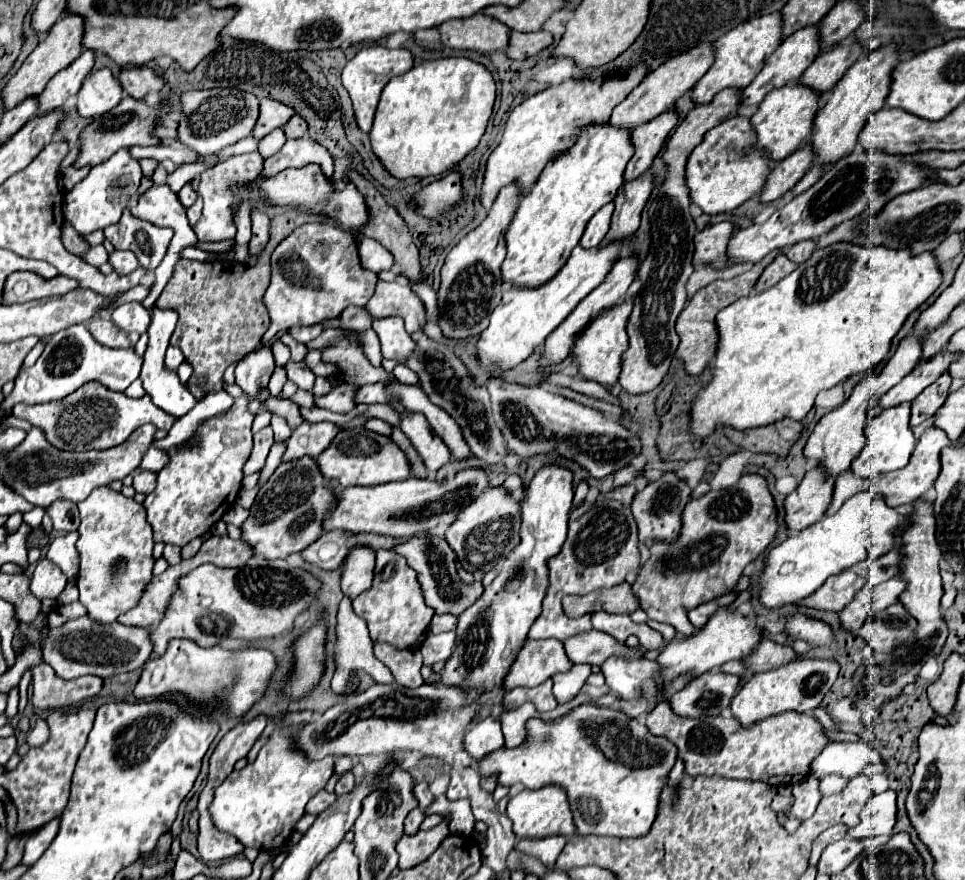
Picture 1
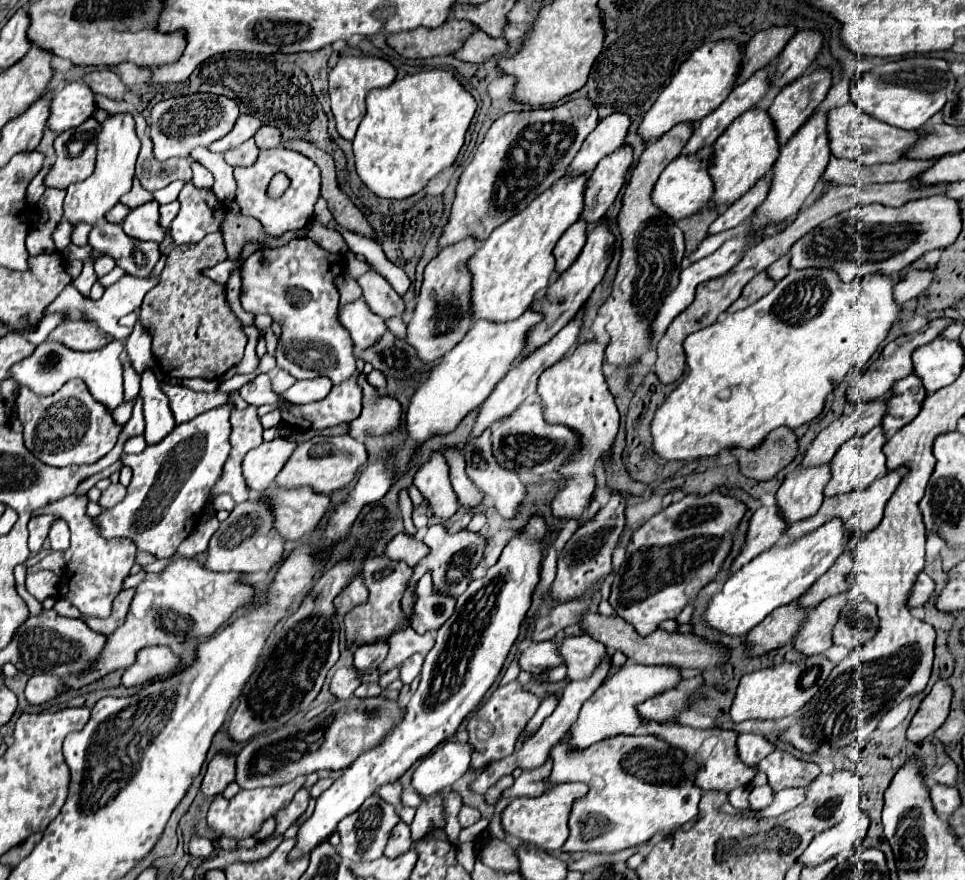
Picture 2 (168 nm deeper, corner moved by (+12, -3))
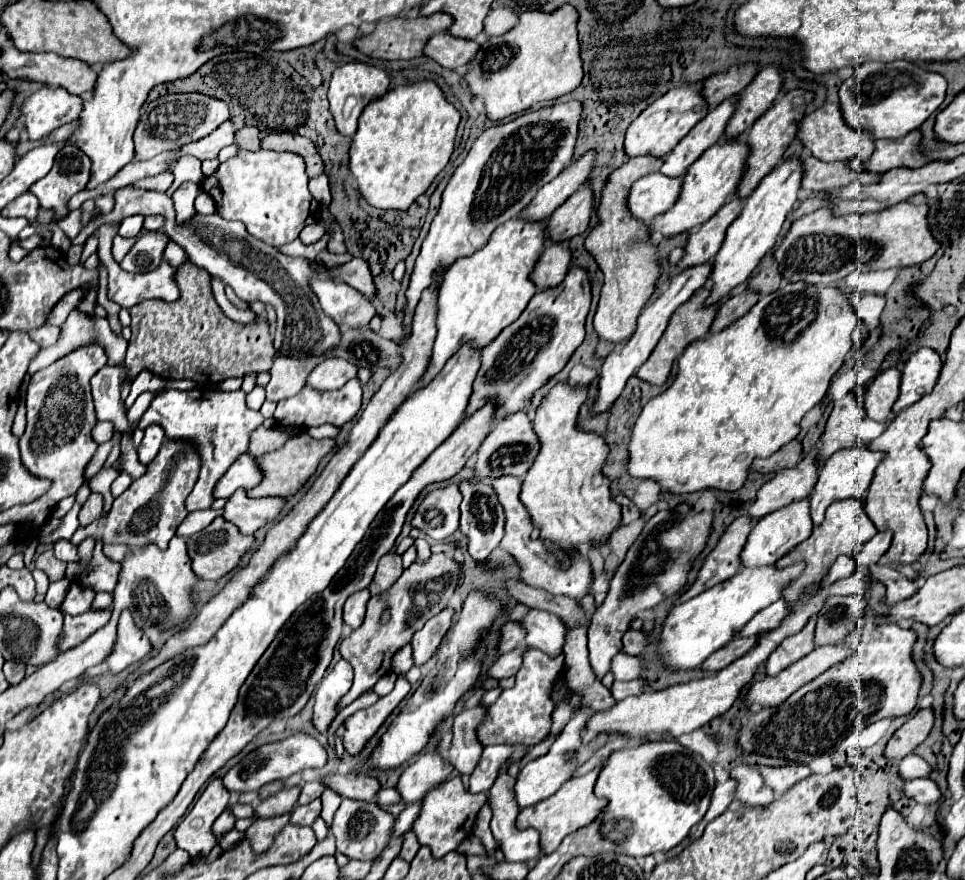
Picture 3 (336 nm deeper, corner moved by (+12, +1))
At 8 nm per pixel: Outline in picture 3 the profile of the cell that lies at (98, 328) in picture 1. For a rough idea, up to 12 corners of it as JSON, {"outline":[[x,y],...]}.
{"outline":[[60,327],[32,329],[30,337],[40,347],[52,347],[60,339]]}

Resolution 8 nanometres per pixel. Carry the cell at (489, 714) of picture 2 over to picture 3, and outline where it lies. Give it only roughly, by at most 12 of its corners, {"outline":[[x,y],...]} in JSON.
{"outline":[[488,707],[466,709],[454,719],[448,761],[470,775],[484,745],[476,727]]}

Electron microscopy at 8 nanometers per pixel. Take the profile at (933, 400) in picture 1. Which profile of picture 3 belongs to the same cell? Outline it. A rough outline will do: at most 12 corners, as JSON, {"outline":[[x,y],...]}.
{"outline":[[882,371],[864,391],[864,413],[888,423],[900,371]]}

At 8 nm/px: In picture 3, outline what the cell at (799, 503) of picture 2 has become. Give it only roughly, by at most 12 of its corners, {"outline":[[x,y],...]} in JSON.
{"outline":[[808,499],[754,525],[746,567],[776,563],[812,531]]}

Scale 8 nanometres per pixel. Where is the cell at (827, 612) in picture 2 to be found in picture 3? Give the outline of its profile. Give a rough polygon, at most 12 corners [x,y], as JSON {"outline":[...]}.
{"outline":[[816,615],[768,657],[766,675],[778,675],[814,645]]}

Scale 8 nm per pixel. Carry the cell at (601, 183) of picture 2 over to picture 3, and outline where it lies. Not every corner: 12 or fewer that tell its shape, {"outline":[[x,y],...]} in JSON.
{"outline":[[584,183],[548,219],[552,241],[588,229],[592,183]]}

